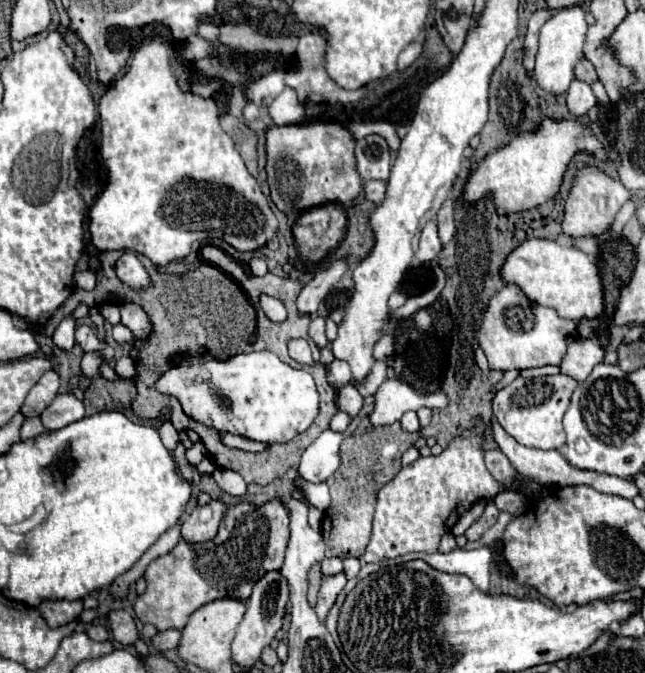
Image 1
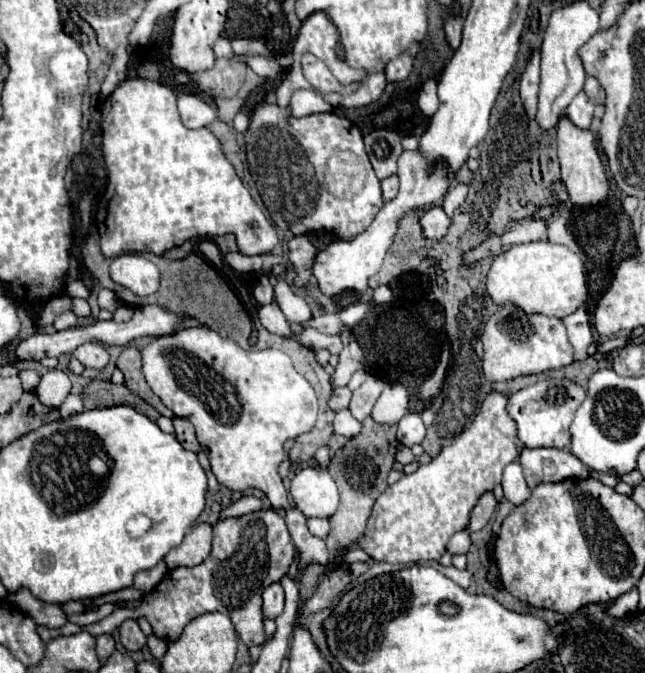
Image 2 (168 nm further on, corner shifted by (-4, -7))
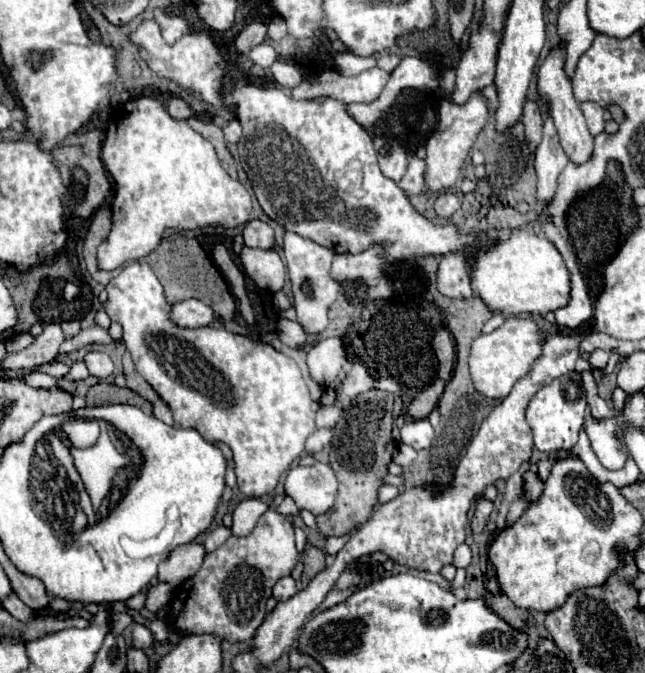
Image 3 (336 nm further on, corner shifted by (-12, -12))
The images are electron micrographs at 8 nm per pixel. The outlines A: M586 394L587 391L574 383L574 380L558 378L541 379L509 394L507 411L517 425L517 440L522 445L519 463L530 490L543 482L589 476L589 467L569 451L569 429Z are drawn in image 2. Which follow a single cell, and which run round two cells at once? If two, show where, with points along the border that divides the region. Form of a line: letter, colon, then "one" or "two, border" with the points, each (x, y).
A: two, border (522, 447), (554, 446), (556, 448), (568, 449)

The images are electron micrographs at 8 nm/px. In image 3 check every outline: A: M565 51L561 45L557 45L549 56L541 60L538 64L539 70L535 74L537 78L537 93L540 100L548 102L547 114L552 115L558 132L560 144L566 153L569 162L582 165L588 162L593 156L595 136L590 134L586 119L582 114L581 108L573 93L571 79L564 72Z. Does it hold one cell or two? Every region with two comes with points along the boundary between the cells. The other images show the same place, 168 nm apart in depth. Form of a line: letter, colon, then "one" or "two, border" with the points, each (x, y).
A: one

